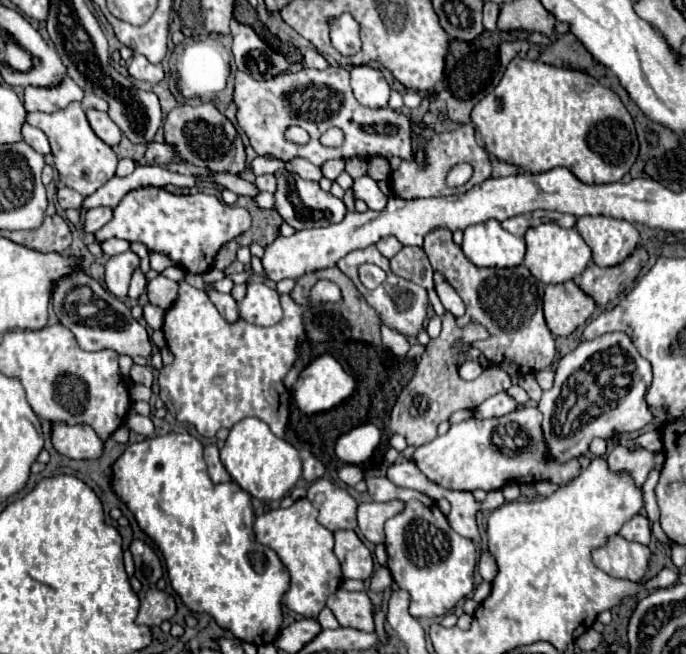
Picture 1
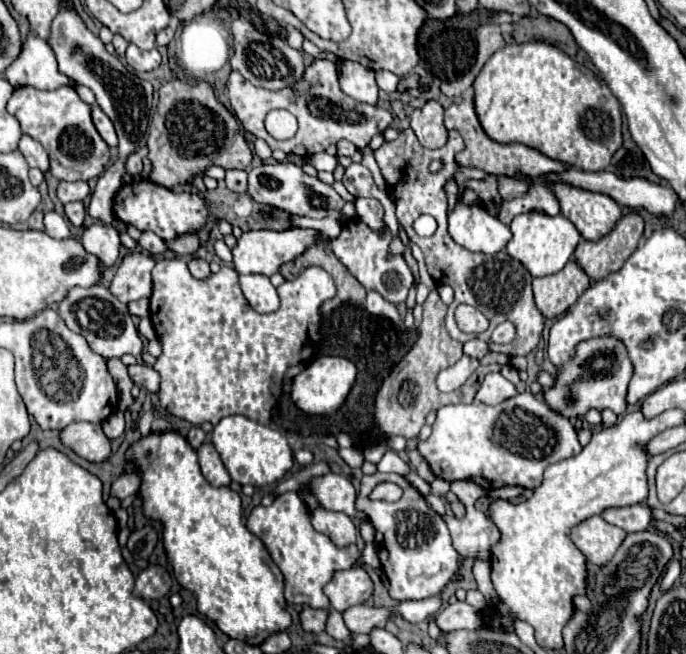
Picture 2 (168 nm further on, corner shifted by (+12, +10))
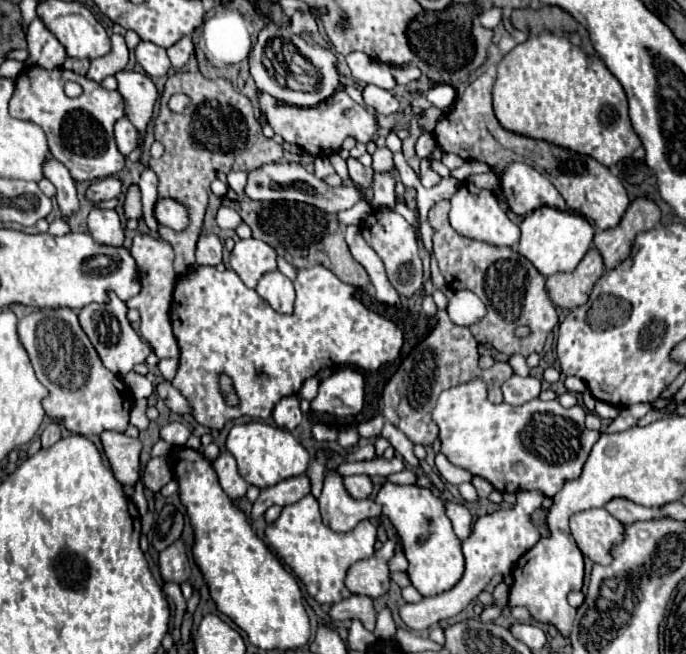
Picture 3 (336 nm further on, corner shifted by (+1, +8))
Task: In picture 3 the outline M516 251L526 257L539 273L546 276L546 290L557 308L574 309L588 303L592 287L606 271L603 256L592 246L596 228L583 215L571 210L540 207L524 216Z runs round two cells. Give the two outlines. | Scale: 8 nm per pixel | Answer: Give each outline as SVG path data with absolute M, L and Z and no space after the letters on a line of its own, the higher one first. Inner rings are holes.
M540 207L524 216L520 223L520 241L516 251L526 257L539 273L549 277L554 273L571 272L591 249L596 228L583 215L571 210L560 211L553 207Z
M595 246L587 251L574 271L554 273L546 277L546 290L557 308L574 309L588 303L592 287L606 271L603 256Z

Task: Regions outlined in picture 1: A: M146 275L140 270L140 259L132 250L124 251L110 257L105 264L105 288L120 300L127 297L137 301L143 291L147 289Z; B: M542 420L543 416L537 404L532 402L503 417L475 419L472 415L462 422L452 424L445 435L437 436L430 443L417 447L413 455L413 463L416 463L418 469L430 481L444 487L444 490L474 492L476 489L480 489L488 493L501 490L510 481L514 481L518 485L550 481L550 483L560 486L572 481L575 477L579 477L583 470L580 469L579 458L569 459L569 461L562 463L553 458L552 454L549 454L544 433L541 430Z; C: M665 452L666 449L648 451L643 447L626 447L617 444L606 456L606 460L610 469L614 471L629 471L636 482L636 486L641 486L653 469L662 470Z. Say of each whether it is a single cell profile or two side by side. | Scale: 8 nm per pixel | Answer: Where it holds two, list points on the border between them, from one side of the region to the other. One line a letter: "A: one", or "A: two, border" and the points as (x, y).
A: two, border (139, 266), (131, 275), (126, 293), (127, 296)
B: one
C: one

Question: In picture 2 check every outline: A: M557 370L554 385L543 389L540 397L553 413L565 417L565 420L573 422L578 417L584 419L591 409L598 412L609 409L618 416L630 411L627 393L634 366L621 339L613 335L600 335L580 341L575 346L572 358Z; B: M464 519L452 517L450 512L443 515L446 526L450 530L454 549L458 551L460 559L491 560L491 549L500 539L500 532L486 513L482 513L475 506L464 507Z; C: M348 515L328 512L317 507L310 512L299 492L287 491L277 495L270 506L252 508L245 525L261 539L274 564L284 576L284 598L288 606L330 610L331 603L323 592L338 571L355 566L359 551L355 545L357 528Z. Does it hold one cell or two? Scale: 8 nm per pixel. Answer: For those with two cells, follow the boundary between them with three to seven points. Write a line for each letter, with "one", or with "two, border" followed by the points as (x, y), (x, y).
A: one
B: one
C: two, border (311, 512), (311, 525), (319, 532), (322, 532), (334, 544), (341, 547), (354, 545)

